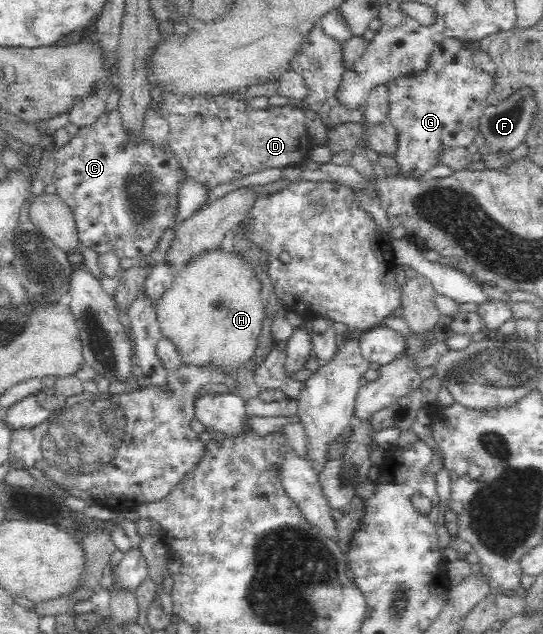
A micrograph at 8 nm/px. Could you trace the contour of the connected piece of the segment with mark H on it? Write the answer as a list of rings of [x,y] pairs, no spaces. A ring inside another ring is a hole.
[[[210,249],[210,251],[203,253],[203,256],[192,260],[174,274],[172,285],[156,304],[155,316],[157,317],[157,321],[159,321],[159,334],[161,337],[169,339],[169,341],[177,347],[181,365],[195,369],[203,369],[205,373],[215,371],[215,373],[219,373],[219,375],[225,376],[227,374],[227,376],[232,376],[238,380],[239,371],[249,364],[249,361],[255,356],[255,351],[259,346],[259,337],[262,333],[263,319],[265,318],[265,305],[261,302],[261,297],[259,296],[260,288],[261,283],[259,283],[259,279],[253,275],[251,266],[247,265],[247,263],[243,263],[243,260],[239,259],[239,257],[235,257],[233,253],[225,253],[222,249]]]

